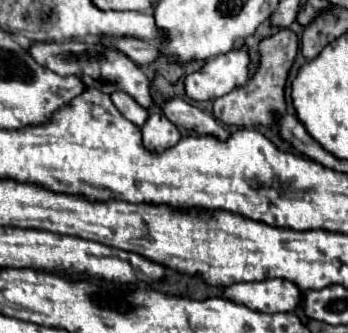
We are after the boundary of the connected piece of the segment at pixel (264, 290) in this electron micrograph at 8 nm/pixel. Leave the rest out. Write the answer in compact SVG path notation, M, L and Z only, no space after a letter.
M282 278L232 284L224 288L224 296L248 306L250 310L270 314L292 312L296 306L302 304L302 290L294 282Z

